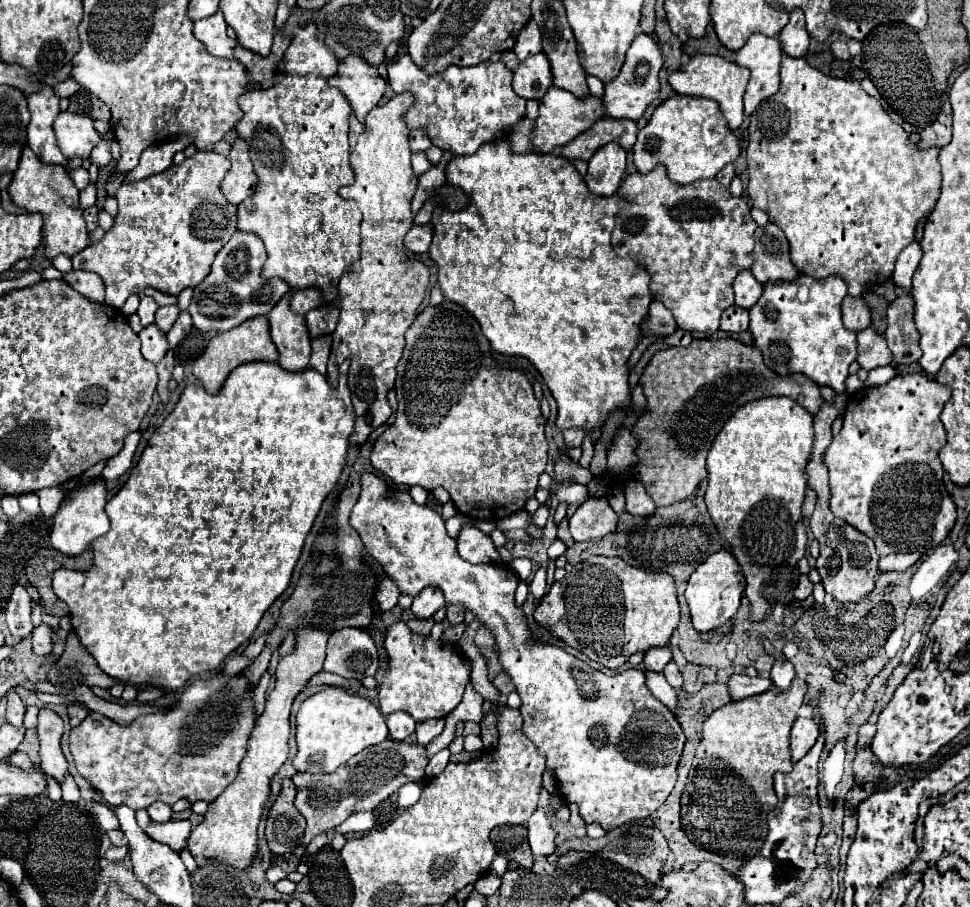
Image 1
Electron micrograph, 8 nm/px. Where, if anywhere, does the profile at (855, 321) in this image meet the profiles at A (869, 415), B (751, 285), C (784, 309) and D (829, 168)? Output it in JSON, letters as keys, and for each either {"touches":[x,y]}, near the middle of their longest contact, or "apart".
{"A":"apart","B":"apart","C":{"touches":[841,317]},"D":{"touches":[855,297]}}

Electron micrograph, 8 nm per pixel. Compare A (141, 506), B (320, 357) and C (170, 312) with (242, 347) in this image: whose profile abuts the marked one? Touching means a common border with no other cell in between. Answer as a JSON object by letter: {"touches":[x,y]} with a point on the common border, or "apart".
{"A":{"touches":[230,372]},"B":"apart","C":"apart"}

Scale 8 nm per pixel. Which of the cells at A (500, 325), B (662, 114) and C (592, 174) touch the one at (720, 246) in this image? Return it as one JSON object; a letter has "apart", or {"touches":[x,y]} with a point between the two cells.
{"A":{"touches":[625,257]},"B":{"touches":[672,179]},"C":{"touches":[619,185]}}

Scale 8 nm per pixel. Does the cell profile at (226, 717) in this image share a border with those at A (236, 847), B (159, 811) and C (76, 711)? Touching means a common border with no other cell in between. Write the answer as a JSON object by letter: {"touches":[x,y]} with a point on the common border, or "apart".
{"A":{"touches":[238,764]},"B":{"touches":[161,800]},"C":{"touches":[81,721]}}

